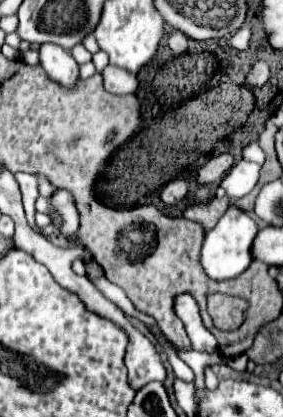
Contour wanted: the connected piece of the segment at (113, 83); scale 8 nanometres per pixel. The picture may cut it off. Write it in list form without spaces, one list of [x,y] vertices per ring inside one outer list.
[[[107,65],[103,71],[103,87],[109,91],[109,93],[115,93],[115,95],[127,95],[127,93],[135,93],[137,87],[139,87],[139,81],[133,73],[129,73],[127,69],[121,69],[121,67],[115,67],[115,65]]]

